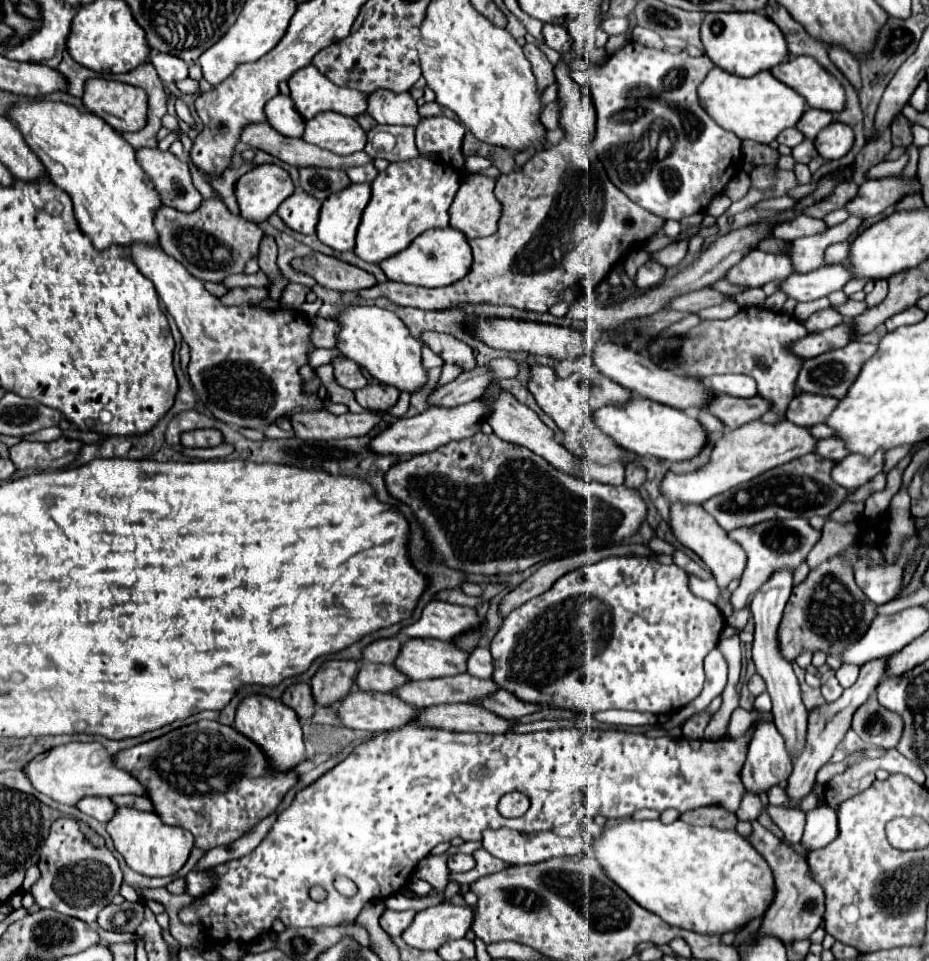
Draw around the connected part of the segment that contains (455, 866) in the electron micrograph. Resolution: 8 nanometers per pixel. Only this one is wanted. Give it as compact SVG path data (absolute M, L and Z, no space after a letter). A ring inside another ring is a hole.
M455 854L449 858L447 866L451 872L467 872L467 870L475 868L475 860L471 854Z

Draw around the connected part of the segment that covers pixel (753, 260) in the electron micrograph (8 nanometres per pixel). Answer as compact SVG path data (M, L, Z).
M751 250L725 274L725 280L733 286L763 288L767 282L777 282L789 274L793 274L793 266L787 254L767 254L763 250Z

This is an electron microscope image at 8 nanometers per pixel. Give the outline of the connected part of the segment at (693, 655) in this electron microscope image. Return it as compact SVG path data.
M609 556L595 564L567 572L547 592L543 592L537 598L531 598L527 604L523 604L519 610L511 612L511 616L507 616L503 620L503 626L499 628L499 632L495 634L495 638L489 646L491 656L493 656L493 666L495 666L491 680L499 688L511 692L513 696L517 696L523 702L547 704L547 706L553 706L559 710L569 710L573 714L591 714L593 716L601 710L611 710L611 708L651 712L655 716L675 714L677 710L681 710L683 706L687 706L691 700L695 700L701 694L703 684L705 684L703 658L707 656L707 652L711 652L711 648L717 646L719 632L723 630L723 626L725 626L723 614L709 600L703 600L703 598L697 598L691 594L691 590L687 586L687 572L681 570L679 566L675 566L675 564L665 566L661 562L655 562L655 560L649 560L643 556Z

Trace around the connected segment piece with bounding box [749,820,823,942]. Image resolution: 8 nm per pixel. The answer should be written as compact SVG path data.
M757 820L751 826L753 826L753 834L751 834L749 842L753 844L753 848L759 850L759 854L771 866L771 870L775 874L775 886L777 886L775 900L769 906L759 932L771 934L771 936L779 938L781 942L803 940L823 920L823 890L819 888L819 884L813 884L805 858L799 858L787 842L783 842L783 840L779 842L777 836L771 834L767 828L763 828Z

